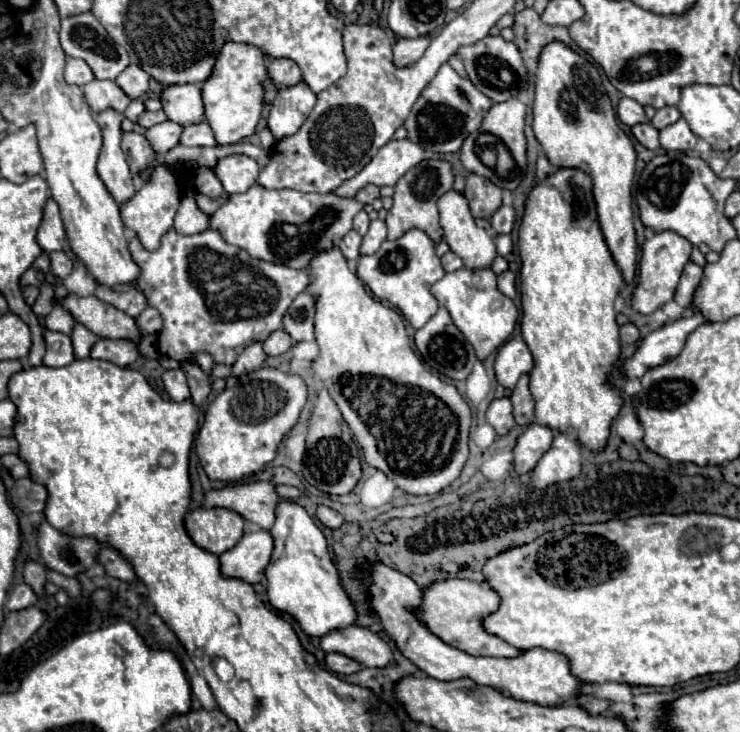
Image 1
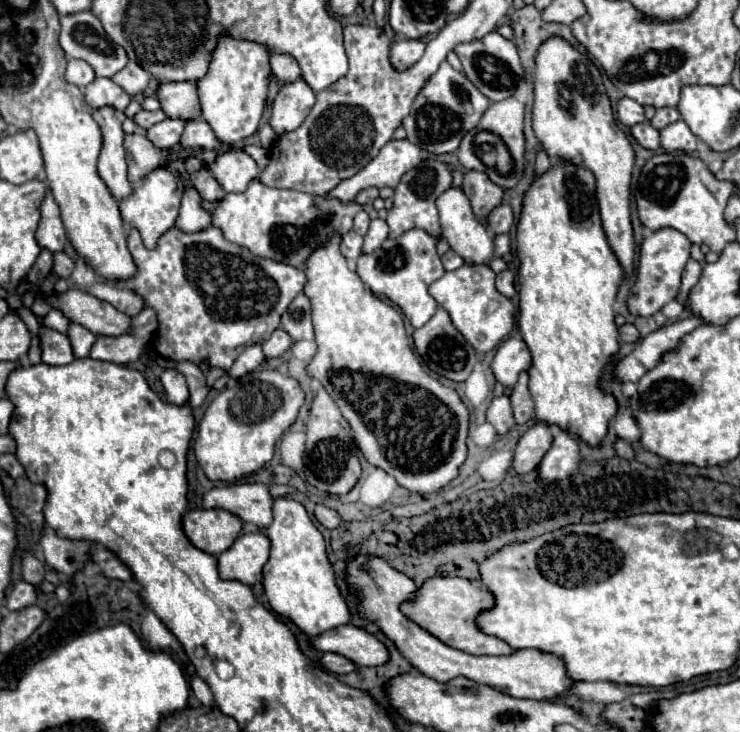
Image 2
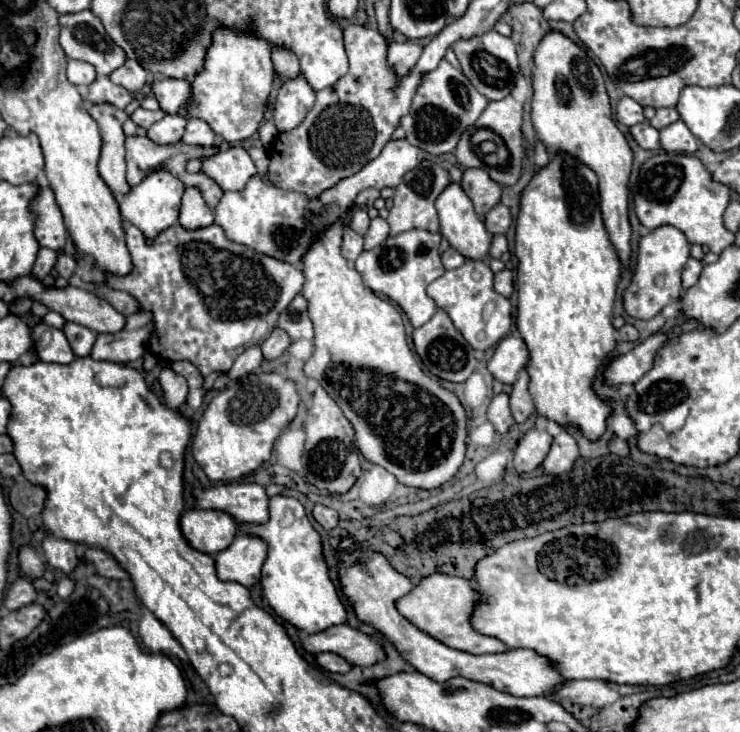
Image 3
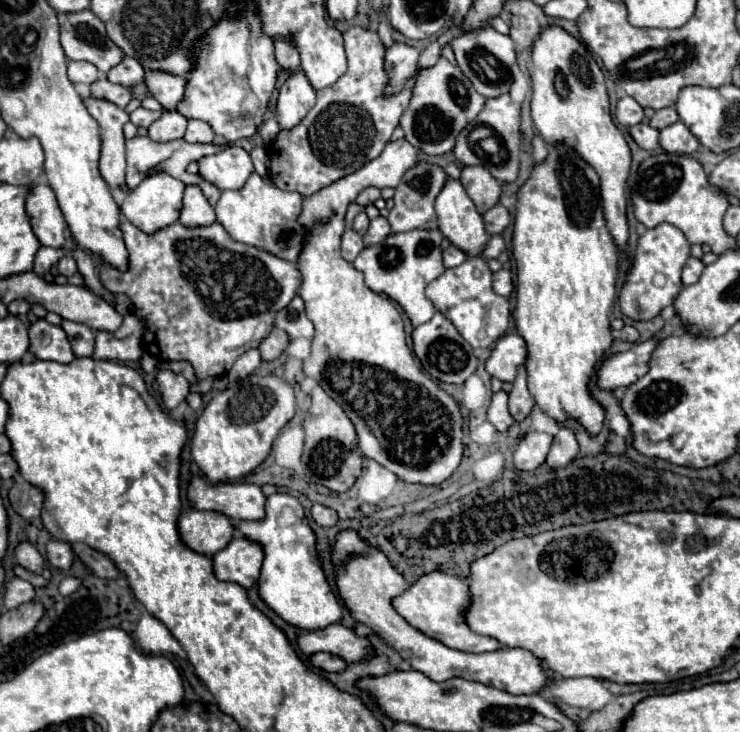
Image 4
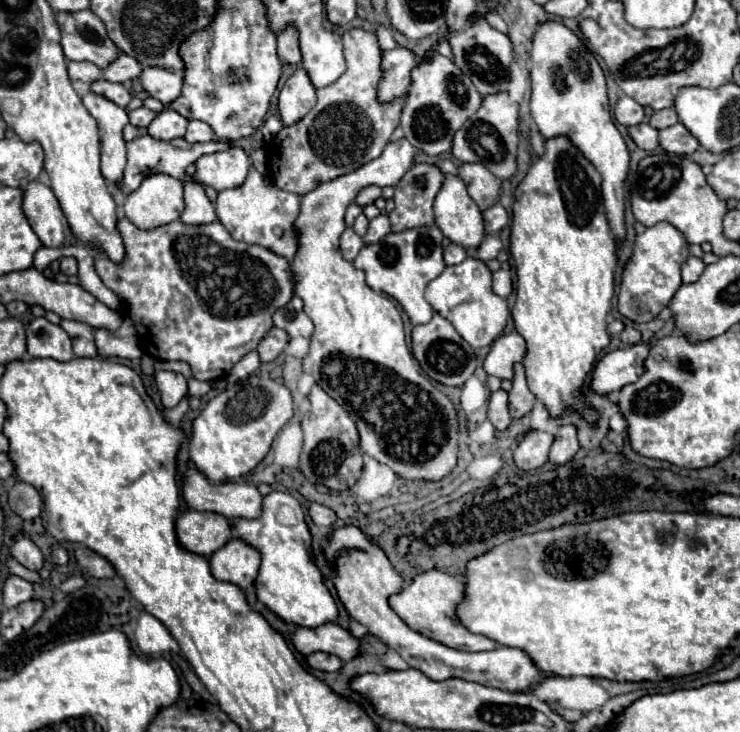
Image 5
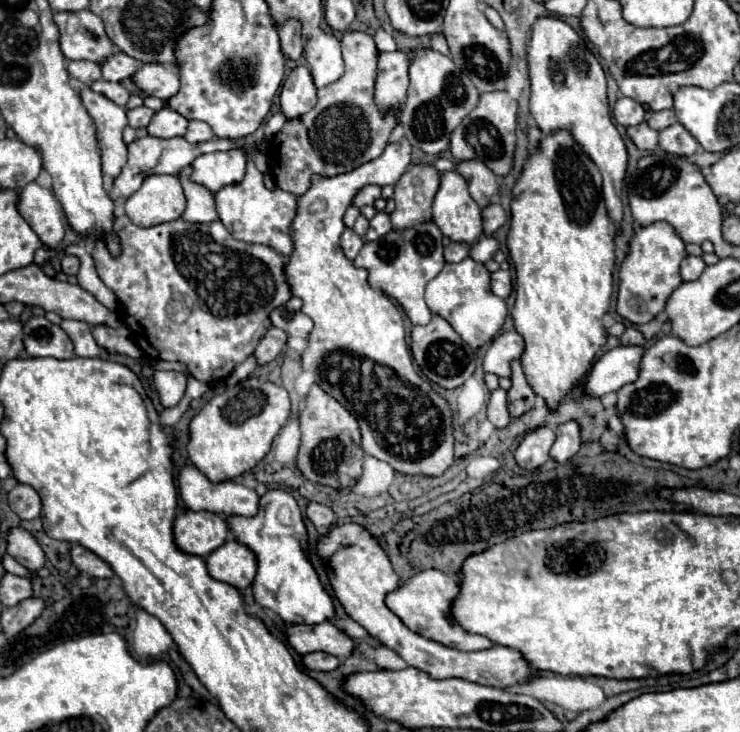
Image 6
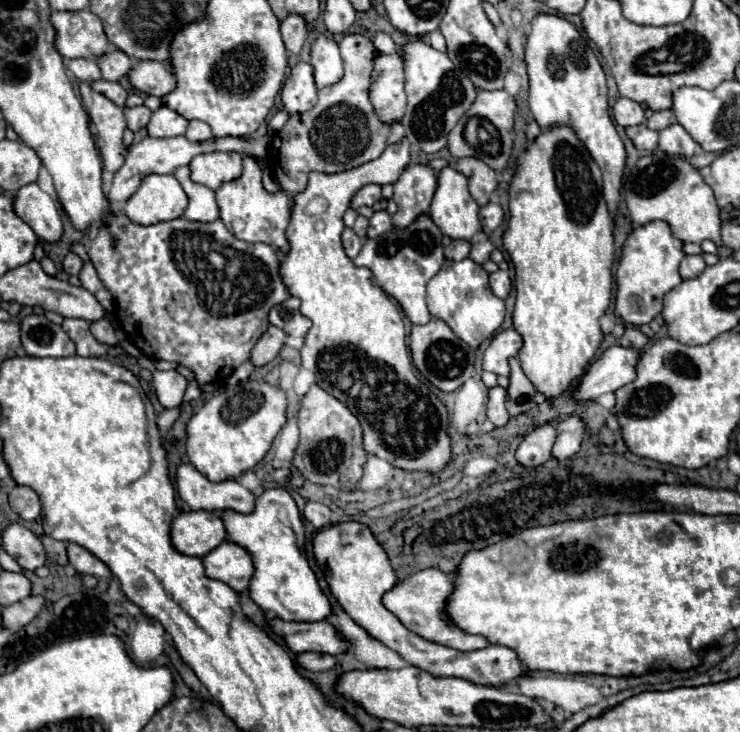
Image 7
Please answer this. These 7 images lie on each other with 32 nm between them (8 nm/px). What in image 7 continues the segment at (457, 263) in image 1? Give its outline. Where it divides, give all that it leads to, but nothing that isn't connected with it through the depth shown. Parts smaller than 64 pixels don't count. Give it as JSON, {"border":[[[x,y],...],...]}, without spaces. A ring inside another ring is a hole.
{"border":[[[452,240],[452,244],[448,248],[444,248],[444,254],[450,260],[468,258],[468,254],[470,254],[470,242],[468,240]]]}

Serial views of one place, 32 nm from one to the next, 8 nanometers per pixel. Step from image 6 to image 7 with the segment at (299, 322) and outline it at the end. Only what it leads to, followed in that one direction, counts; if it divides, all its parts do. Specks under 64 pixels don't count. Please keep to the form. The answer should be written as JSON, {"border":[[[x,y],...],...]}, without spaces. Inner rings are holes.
{"border":[[[290,296],[288,300],[284,300],[282,304],[276,304],[270,310],[268,320],[270,320],[270,324],[274,324],[276,328],[284,330],[290,336],[304,336],[306,330],[310,328],[310,320],[304,318],[298,312],[298,308],[300,308],[300,300]]]}

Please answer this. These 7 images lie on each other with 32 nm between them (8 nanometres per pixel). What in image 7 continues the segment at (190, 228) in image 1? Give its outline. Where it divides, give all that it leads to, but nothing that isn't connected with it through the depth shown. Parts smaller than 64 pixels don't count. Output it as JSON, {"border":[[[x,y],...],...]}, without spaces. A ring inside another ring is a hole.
{"border":[[[180,166],[174,172],[174,178],[182,184],[182,188],[186,190],[186,194],[190,198],[184,218],[194,220],[194,222],[214,222],[220,218],[220,208],[216,208],[216,192],[208,186],[194,184],[190,180],[188,166]]]}

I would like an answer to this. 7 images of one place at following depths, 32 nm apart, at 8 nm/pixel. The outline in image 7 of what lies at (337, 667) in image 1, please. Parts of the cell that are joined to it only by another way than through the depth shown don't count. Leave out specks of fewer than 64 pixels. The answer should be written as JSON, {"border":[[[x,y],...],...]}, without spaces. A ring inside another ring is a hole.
{"border":[[[302,652],[298,654],[298,664],[306,670],[330,670],[336,664],[336,658],[330,654],[316,654],[316,652]]]}

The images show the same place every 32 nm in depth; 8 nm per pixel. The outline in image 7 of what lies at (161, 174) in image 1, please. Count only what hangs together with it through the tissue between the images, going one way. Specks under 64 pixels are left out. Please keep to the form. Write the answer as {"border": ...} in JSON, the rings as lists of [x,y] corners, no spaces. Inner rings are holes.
{"border":[[[148,174],[126,204],[126,216],[134,224],[150,226],[174,220],[184,214],[188,196],[180,182],[170,174]]]}

